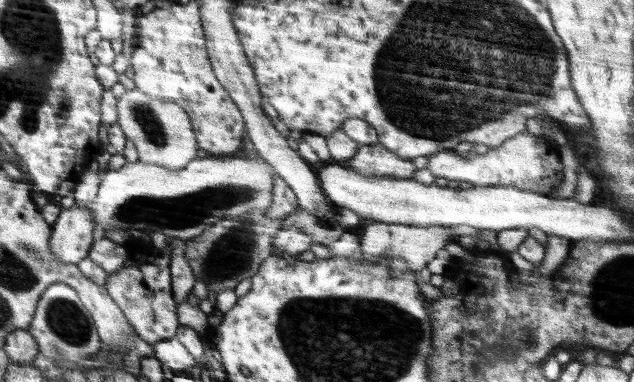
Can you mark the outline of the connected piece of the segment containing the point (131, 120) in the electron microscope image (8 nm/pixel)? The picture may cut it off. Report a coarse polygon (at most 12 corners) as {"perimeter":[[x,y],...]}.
{"perimeter":[[137,88],[117,125],[138,161],[168,170],[197,159],[188,113]]}

